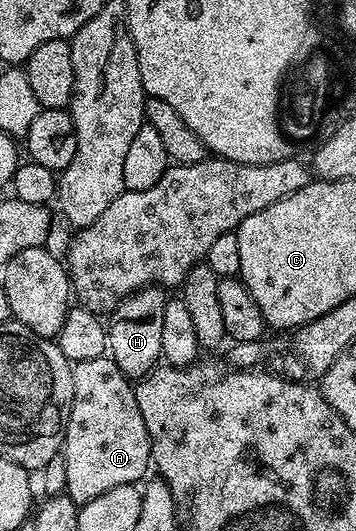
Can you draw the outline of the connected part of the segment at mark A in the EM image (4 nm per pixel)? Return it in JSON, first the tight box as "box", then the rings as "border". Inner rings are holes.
{"box":[64,355,151,506],"border":[[[109,355],[92,358],[88,362],[73,365],[72,374],[72,406],[70,417],[66,423],[66,439],[64,453],[67,460],[67,484],[65,493],[78,506],[92,502],[92,498],[100,498],[104,490],[112,490],[112,486],[138,484],[147,475],[146,467],[151,467],[150,435],[146,429],[144,418],[140,414],[140,406],[136,406],[134,384],[118,369],[116,362]]]}

